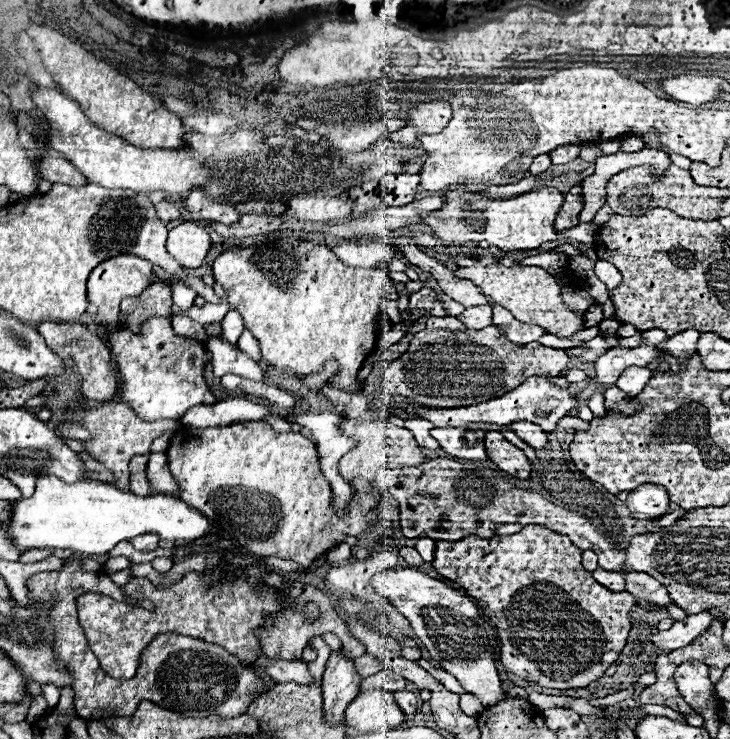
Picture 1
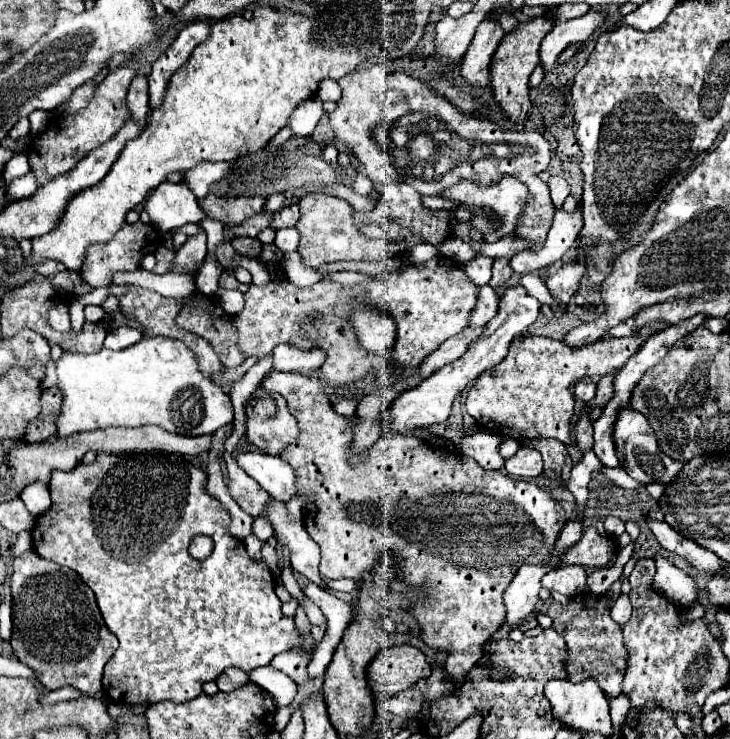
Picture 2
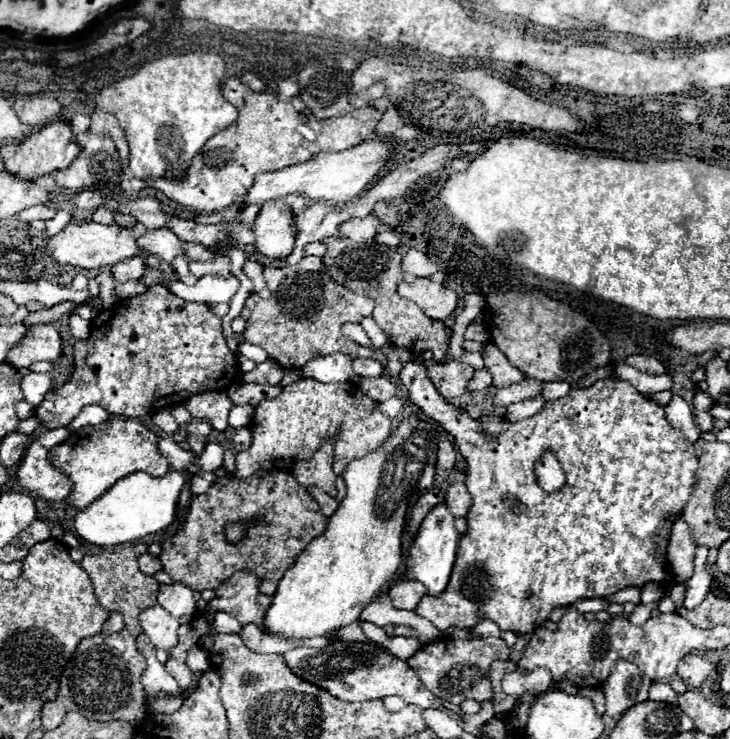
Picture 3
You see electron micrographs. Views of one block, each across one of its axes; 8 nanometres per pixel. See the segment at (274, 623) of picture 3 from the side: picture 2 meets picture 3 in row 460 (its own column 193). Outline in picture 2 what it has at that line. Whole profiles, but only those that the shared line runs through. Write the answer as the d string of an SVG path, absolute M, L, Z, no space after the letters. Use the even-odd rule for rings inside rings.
M142 336L140 342L124 348L124 350L100 350L96 354L70 354L64 352L56 362L58 388L64 394L62 412L56 420L58 438L66 438L78 432L90 432L108 426L148 426L156 424L168 432L184 434L184 436L202 436L212 434L218 428L232 422L232 402L230 396L222 390L218 382L210 376L202 374L198 368L196 354L186 348L184 342L172 340L166 336Z

